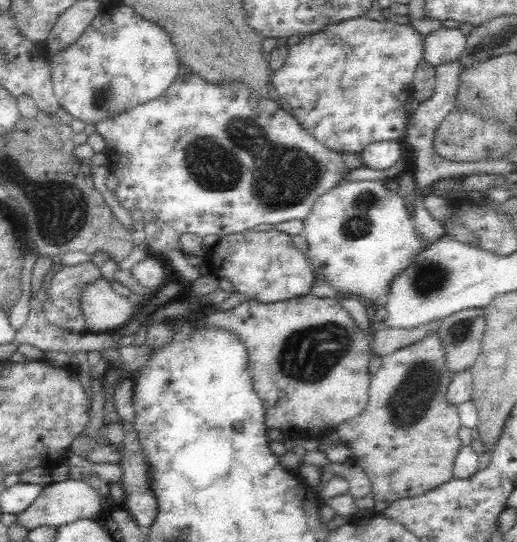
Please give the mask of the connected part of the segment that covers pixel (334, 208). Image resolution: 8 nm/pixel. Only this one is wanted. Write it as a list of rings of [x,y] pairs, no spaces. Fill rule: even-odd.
[[[348,181],[348,182],[341,182],[339,185],[336,185],[333,189],[330,189],[330,191],[323,193],[321,197],[318,197],[318,200],[315,202],[314,208],[311,210],[311,213],[304,219],[304,230],[302,232],[302,235],[304,235],[308,241],[309,244],[309,253],[306,254],[309,258],[308,261],[310,262],[310,267],[312,267],[313,274],[318,272],[320,276],[326,276],[328,278],[328,282],[334,286],[334,288],[338,289],[338,296],[337,298],[341,301],[343,297],[345,296],[345,293],[355,293],[357,295],[361,295],[361,297],[364,297],[364,299],[367,301],[367,308],[368,310],[372,310],[374,308],[380,308],[381,310],[381,315],[383,315],[384,319],[384,313],[386,313],[386,310],[384,310],[384,307],[386,307],[386,303],[382,305],[382,301],[380,299],[385,299],[387,296],[387,285],[393,280],[393,277],[401,270],[404,269],[408,265],[408,262],[411,260],[411,257],[413,255],[416,255],[416,253],[420,253],[424,247],[426,247],[426,242],[420,242],[420,238],[416,236],[416,232],[414,232],[413,229],[413,219],[412,219],[412,213],[409,208],[404,207],[403,199],[401,199],[398,196],[398,193],[395,191],[390,190],[386,185],[383,184],[383,181]]]

